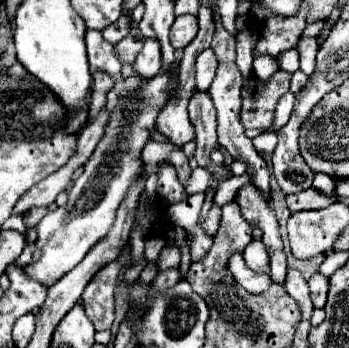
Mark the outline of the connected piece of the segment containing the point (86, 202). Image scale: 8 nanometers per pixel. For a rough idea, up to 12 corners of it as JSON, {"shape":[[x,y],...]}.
{"shape":[[175,76],[117,80],[111,120],[25,266],[51,288],[107,236]]}

